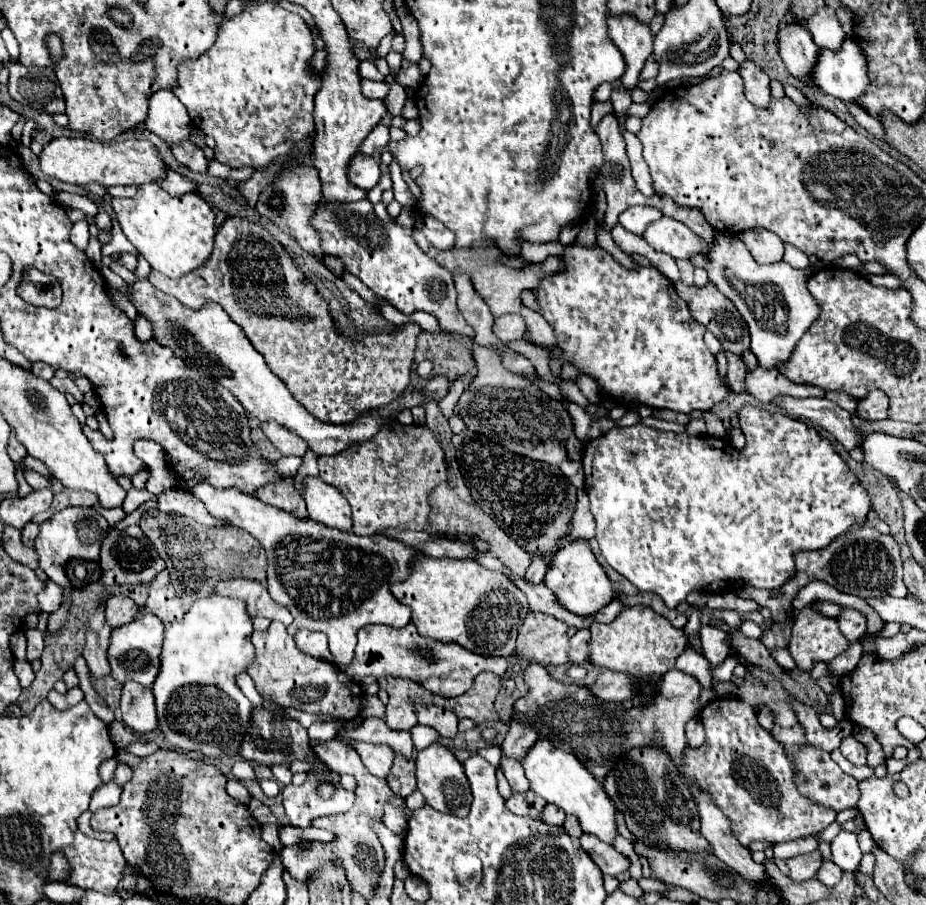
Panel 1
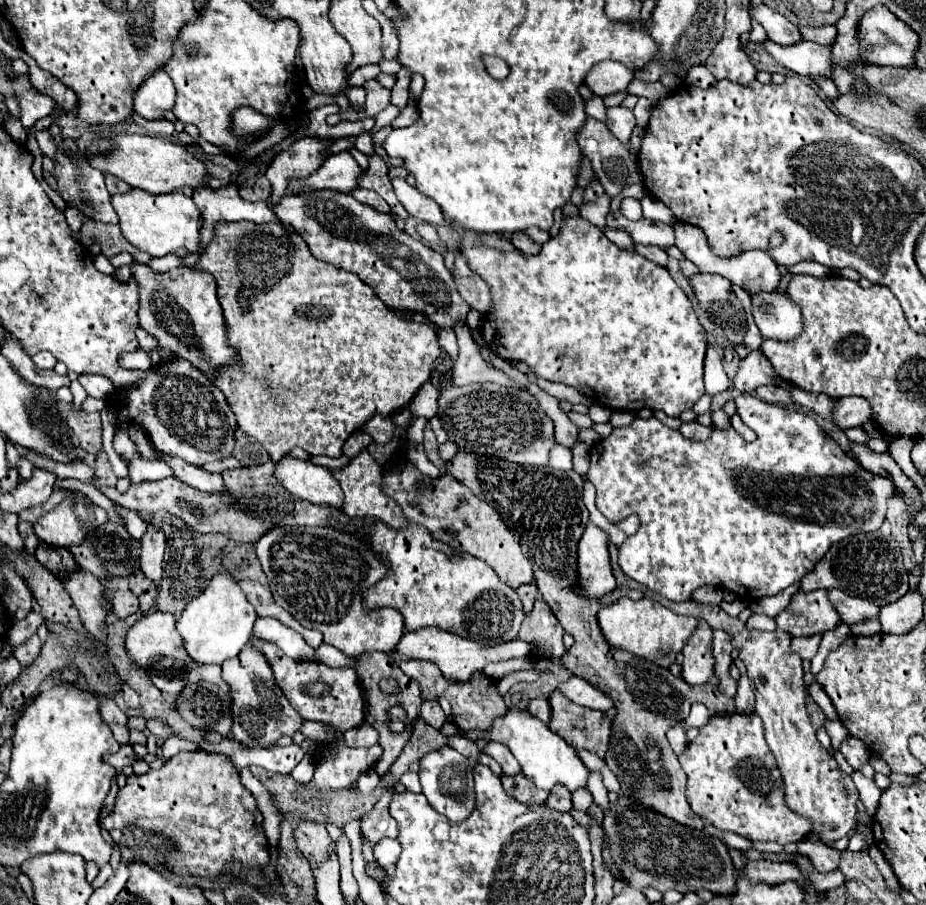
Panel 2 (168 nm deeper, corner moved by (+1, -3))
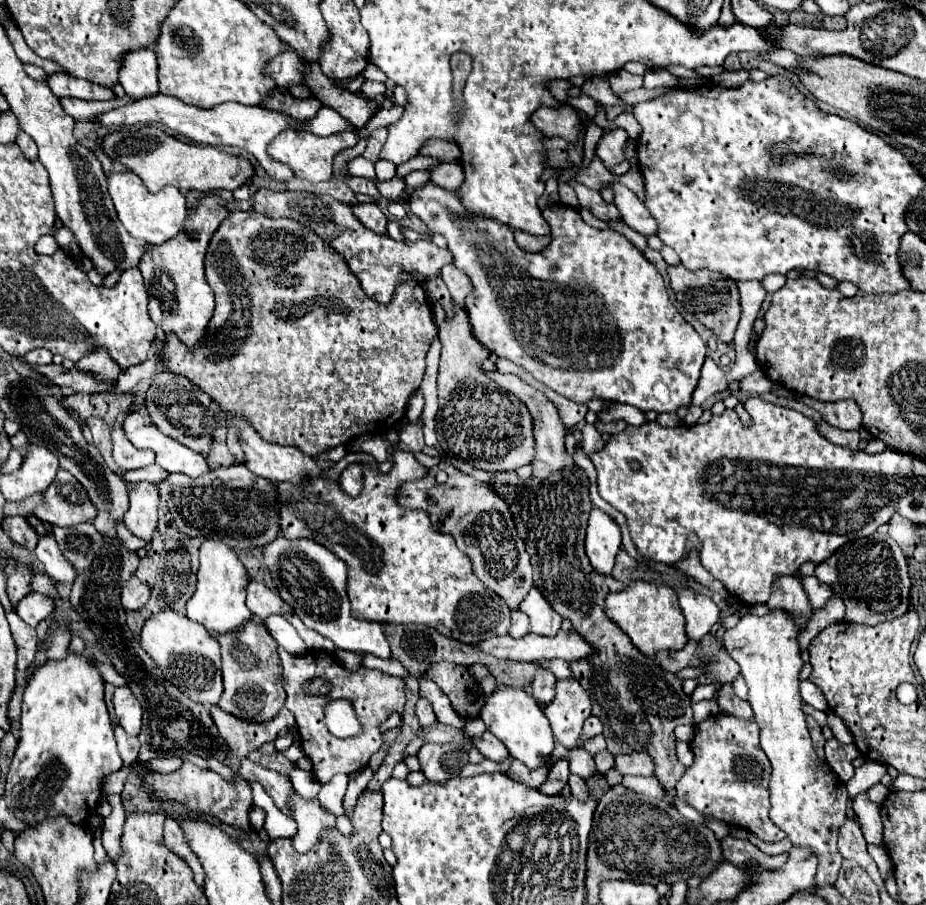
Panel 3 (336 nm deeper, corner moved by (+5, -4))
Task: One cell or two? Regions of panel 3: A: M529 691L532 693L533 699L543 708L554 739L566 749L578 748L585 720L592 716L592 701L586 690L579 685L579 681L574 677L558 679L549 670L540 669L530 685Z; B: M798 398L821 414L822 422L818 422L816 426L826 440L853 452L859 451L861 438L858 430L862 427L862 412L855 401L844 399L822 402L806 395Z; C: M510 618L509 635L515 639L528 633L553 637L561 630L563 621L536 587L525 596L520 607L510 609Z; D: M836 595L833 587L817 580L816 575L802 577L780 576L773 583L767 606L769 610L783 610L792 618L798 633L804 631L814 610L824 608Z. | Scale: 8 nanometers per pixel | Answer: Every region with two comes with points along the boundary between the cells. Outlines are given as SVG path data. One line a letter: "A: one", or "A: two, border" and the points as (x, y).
A: two, border (557, 678), (554, 684), (554, 695), (543, 708)
B: two, border (822, 421), (824, 420), (842, 430), (857, 431)
C: two, border (520, 607), (529, 619), (529, 632)
D: two, border (801, 579), (800, 583), (810, 605), (814, 609)

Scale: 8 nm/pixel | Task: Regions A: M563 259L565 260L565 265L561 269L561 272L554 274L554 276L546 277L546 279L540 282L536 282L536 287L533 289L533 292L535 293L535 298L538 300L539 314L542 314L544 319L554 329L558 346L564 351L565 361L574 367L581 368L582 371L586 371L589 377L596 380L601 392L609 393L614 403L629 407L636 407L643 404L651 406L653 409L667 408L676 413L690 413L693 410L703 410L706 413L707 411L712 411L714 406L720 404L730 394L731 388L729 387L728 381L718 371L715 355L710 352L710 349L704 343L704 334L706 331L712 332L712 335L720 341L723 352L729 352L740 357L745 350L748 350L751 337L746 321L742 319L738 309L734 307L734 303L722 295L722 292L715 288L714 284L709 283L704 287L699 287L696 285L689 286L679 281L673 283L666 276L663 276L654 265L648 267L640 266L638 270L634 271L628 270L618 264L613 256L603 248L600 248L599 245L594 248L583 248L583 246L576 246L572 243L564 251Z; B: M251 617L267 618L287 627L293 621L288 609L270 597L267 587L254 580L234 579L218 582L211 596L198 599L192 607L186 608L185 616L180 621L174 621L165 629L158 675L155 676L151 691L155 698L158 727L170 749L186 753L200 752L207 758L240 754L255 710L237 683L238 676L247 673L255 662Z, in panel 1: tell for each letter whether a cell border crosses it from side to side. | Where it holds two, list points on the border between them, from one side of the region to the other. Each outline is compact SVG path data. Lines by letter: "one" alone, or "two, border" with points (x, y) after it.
A: two, border (674, 283), (675, 291), (686, 304), (689, 314), (706, 330)
B: two, border (212, 593), (240, 599), (245, 605), (245, 611), (251, 616)

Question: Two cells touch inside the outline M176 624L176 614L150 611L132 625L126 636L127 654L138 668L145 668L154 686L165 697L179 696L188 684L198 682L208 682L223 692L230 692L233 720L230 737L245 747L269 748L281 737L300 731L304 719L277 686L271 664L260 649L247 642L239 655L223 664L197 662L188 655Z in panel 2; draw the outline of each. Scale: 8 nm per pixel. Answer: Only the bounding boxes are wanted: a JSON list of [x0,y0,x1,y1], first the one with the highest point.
[[126,611,230,697],[222,642,304,748]]

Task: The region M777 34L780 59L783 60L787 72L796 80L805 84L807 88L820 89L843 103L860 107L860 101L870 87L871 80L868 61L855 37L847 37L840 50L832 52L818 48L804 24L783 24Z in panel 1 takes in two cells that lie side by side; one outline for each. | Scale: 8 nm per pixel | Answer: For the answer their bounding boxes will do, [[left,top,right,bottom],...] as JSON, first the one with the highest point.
[[777,24,821,89],[813,36,871,107]]

